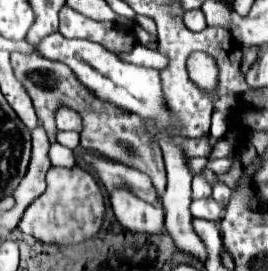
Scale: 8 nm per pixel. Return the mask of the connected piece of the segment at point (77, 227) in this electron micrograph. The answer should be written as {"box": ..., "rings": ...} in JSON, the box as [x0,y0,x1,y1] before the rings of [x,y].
{"box":[18,166,104,246],"rings":[[[52,166],[46,174],[46,192],[38,196],[22,214],[18,222],[18,230],[44,242],[44,244],[58,244],[58,246],[72,246],[92,238],[104,220],[104,194],[94,180],[94,176],[80,168],[56,168]]]}

